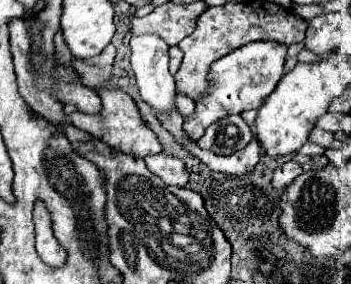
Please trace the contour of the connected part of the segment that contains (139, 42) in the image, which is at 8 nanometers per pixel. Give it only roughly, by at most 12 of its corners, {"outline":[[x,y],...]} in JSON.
{"outline":[[131,37],[139,93],[157,111],[175,109],[167,43]]}

